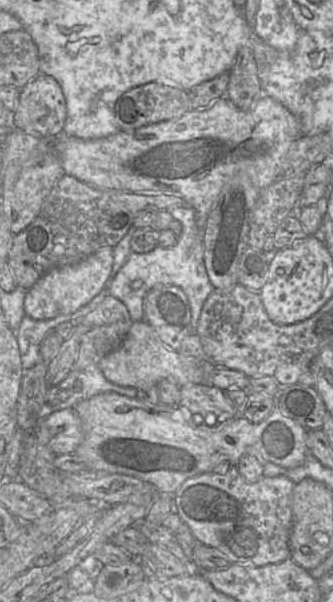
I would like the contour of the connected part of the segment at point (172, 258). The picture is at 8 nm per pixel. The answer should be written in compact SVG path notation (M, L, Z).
M183 207L183 210L172 212L171 216L173 219L179 221L182 227L182 232L177 237L176 243L168 248L156 246L148 253L135 253L132 251L116 276L113 278L111 285L108 288L108 295L115 297L125 305L132 321L134 322L144 319L144 298L152 288L165 285L177 286L181 288L187 296L191 311L191 332L196 332L204 302L214 289L209 281L204 265L203 230L198 227L195 212L190 207Z

